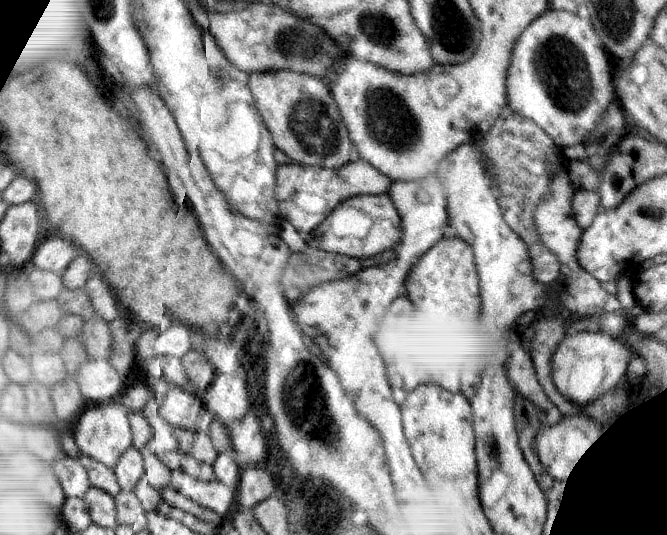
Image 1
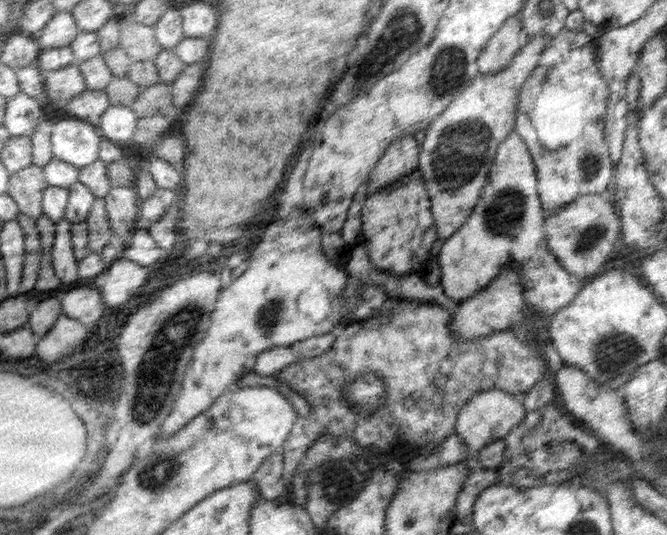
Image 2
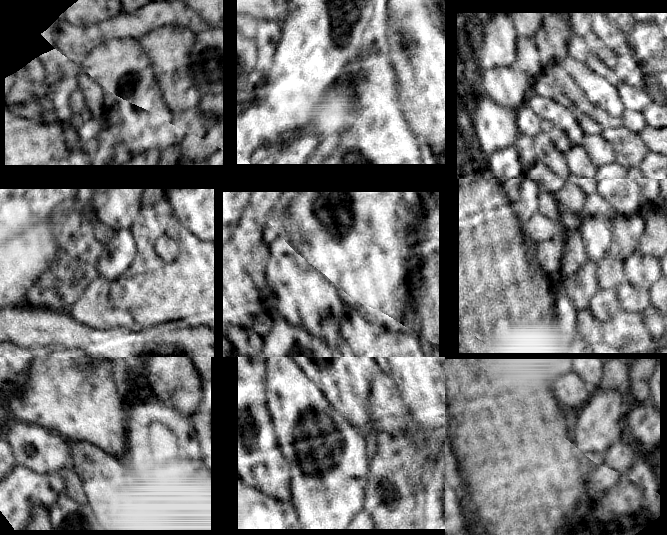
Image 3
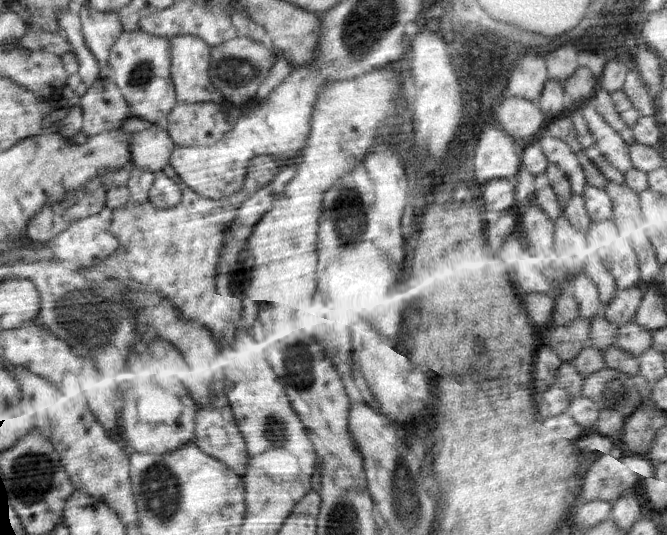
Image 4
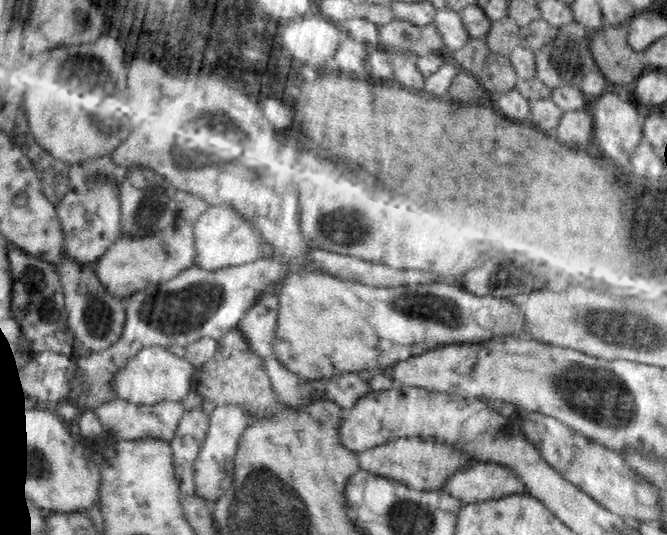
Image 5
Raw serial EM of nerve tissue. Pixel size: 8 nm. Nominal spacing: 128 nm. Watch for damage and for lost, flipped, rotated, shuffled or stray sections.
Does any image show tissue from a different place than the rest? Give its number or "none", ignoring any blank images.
none

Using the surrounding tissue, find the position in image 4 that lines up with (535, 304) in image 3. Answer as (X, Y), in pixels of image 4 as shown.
(512, 350)

